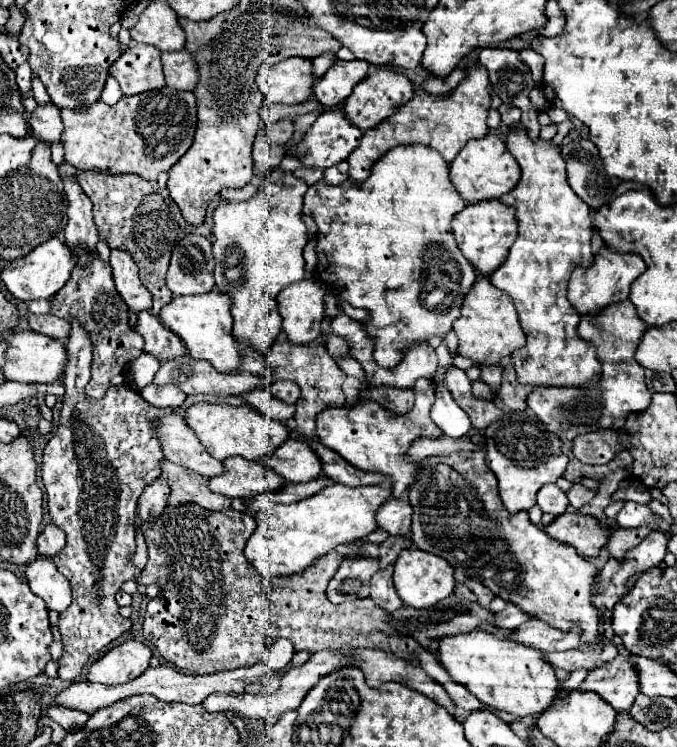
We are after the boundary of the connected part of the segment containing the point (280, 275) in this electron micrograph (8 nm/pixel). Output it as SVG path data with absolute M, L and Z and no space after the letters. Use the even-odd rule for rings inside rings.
M279 166L271 170L265 178L265 184L259 186L257 194L245 202L223 202L213 214L213 256L215 256L215 278L217 288L223 294L231 294L233 300L233 334L241 340L249 340L251 346L259 352L269 352L269 346L281 332L281 316L277 306L279 292L293 284L305 280L305 260L303 246L309 240L307 226L303 222L303 196L307 184L295 178L293 172L285 172Z

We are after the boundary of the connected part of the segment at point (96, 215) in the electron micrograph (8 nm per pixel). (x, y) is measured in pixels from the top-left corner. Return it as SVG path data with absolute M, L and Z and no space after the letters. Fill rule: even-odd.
M91 170L77 172L79 184L93 202L93 220L99 230L99 240L107 242L111 250L125 250L131 254L141 272L141 282L153 294L151 312L159 316L159 310L173 300L171 290L165 284L165 274L171 260L173 246L185 236L185 218L179 206L169 196L167 188L159 188L157 182L145 182L137 174L101 174Z

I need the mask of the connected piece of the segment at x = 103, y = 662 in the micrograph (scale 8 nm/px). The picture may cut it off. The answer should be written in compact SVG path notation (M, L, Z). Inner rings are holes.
M127 640L113 650L109 650L103 658L91 664L87 680L101 682L101 684L123 684L137 674L143 674L149 668L153 652L149 646L137 640Z

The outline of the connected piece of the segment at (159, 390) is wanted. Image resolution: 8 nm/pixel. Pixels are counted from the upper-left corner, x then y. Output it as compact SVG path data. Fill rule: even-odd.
M147 384L145 388L139 390L141 396L159 408L179 408L185 400L185 394L177 386L157 386L157 384Z

